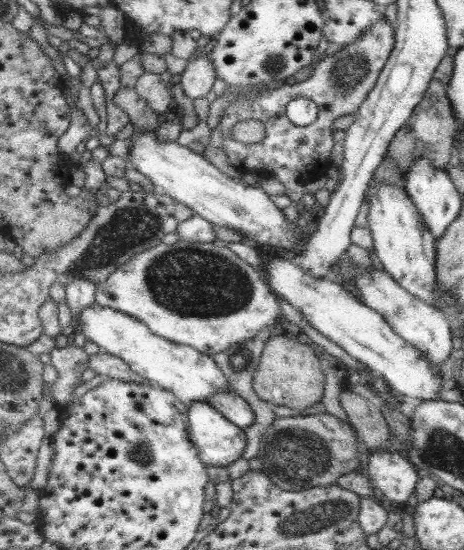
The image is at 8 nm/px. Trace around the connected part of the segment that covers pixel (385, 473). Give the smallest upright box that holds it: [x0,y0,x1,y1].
[364,448,419,504]

